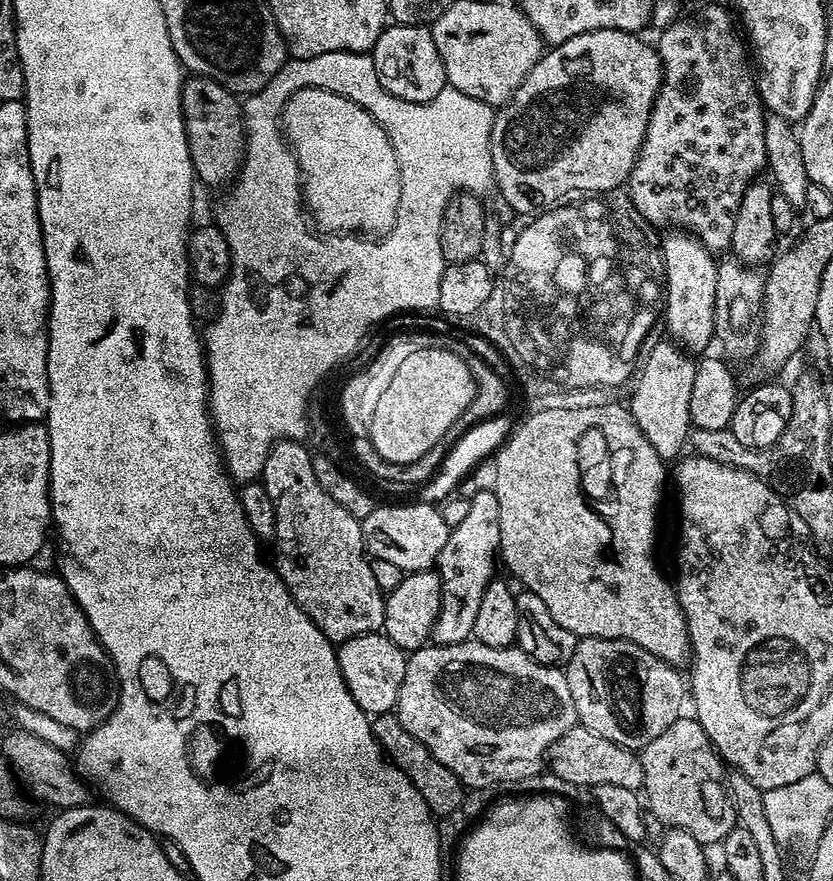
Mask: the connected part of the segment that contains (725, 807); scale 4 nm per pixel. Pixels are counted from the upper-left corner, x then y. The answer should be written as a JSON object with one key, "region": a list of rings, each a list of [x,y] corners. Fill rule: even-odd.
{"region":[[[681,718],[672,723],[654,742],[650,742],[639,753],[644,771],[643,795],[646,797],[647,807],[661,820],[661,825],[670,828],[686,830],[702,846],[708,844],[719,845],[724,837],[737,827],[736,804],[728,793],[728,784],[724,781],[725,761],[719,752],[712,747],[706,730],[694,718]]]}

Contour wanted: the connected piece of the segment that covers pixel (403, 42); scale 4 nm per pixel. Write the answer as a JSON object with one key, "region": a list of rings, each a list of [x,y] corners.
{"region":[[[393,23],[385,28],[370,55],[382,86],[400,100],[425,104],[438,98],[440,91],[446,87],[442,58],[438,58],[438,46],[434,46],[434,38],[427,27]]]}

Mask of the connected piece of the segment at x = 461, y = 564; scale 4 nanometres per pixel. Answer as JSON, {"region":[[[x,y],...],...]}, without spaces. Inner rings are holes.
{"region":[[[495,491],[480,492],[469,499],[467,517],[448,533],[448,541],[438,561],[441,573],[453,576],[452,584],[458,591],[452,596],[452,612],[456,616],[476,616],[480,600],[494,578],[492,567],[498,564],[500,548],[500,503]]]}

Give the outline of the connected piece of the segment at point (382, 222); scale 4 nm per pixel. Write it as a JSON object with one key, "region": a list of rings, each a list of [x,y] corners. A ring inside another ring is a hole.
{"region":[[[300,86],[293,91],[290,102],[286,102],[286,96],[280,96],[280,108],[276,108],[276,116],[272,116],[272,132],[276,132],[280,148],[293,152],[301,170],[308,172],[308,200],[312,200],[312,212],[316,212],[316,220],[320,220],[324,228],[363,230],[388,228],[388,224],[392,224],[397,195],[396,163],[387,140],[381,136],[382,127],[369,112],[330,90]]]}

